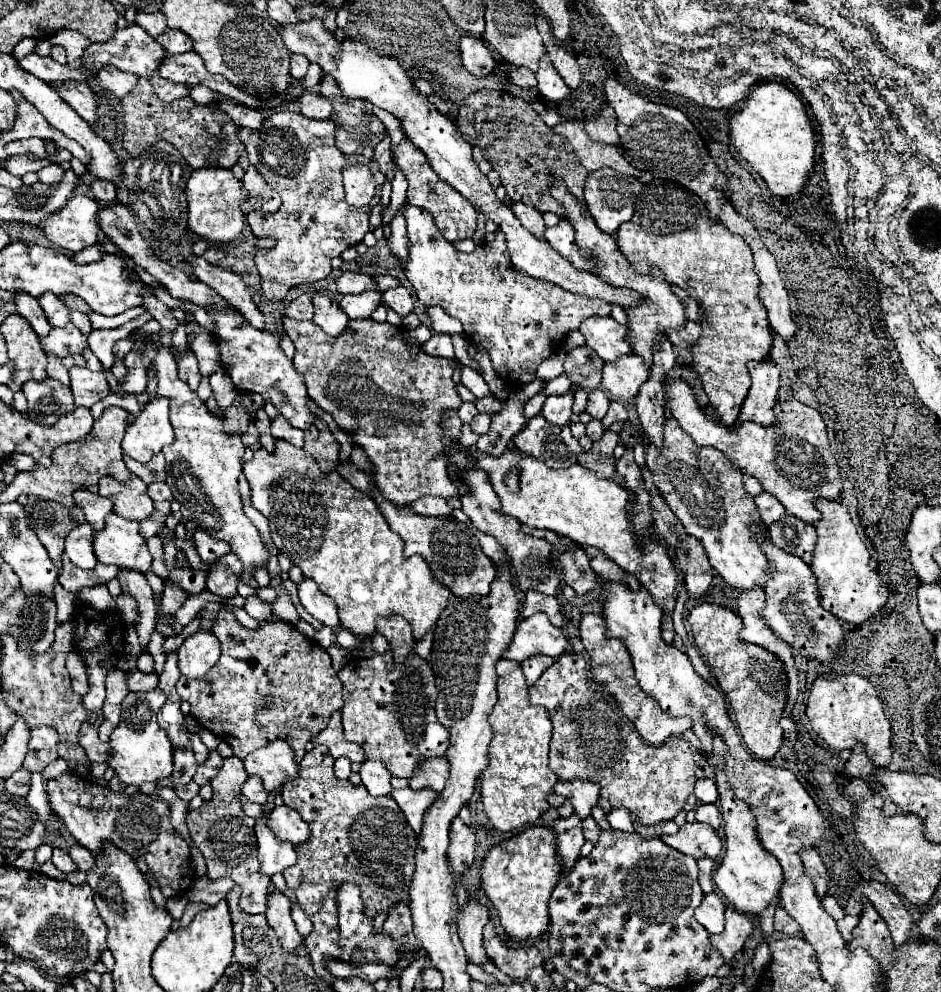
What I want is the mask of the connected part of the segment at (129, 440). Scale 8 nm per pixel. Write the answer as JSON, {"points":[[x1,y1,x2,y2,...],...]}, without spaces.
{"points":[[152,398,142,414,128,426,122,450,136,462,148,462,166,444,174,442,174,430,170,426,170,406,166,398]]}

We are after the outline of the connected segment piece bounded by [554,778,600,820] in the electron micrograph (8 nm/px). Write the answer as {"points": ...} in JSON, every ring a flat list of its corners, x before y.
{"points":[[558,780,554,784,554,792,564,796,566,800,572,802,574,812,584,820,586,816,590,816,592,806,598,802,598,792,600,786,596,782,588,782,588,780]]}

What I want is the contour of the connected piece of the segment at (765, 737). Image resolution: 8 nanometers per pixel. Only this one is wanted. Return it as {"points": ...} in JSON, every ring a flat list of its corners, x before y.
{"points":[[698,604,688,616,694,642,702,652,704,662,716,676,718,686,726,694,732,712,736,712,736,726,744,744,762,760,770,760,782,746,782,728,778,724,786,698,788,698,788,676,782,666,782,660,768,652,762,646,742,642,738,632,743,628,743,621,736,612,722,608,718,604]]}

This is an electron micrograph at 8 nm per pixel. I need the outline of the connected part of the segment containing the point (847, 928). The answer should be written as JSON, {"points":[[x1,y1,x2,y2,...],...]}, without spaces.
{"points":[[844,916,842,920,838,920,838,930,842,932,844,940,850,942,852,940,852,928,858,924,858,916]]}

